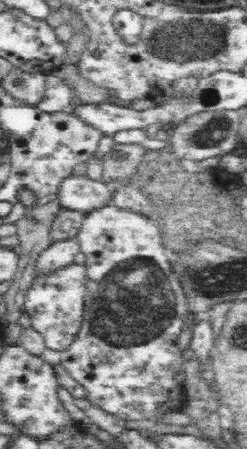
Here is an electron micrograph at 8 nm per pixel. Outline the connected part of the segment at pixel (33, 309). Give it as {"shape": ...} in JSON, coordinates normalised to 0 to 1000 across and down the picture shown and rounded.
{"shape":[[[291,588],[267,601],[227,606],[219,615],[134,626],[134,639],[113,648],[101,664],[101,690],[126,706],[126,726],[178,751],[186,775],[255,786],[312,755],[336,719],[344,679],[344,650],[352,644],[352,604],[340,590]]]}

